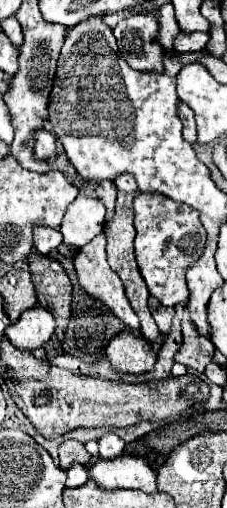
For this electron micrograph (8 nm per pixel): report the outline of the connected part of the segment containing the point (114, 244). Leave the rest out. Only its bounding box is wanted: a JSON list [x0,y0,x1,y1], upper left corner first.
[105,193,159,341]

